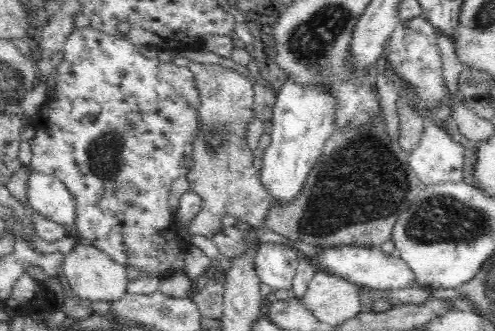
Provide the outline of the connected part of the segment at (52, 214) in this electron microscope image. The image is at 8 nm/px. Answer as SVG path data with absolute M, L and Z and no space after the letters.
M30 167L26 181L26 197L30 209L34 209L34 213L38 213L40 217L62 227L74 223L74 199L56 175L46 175Z

